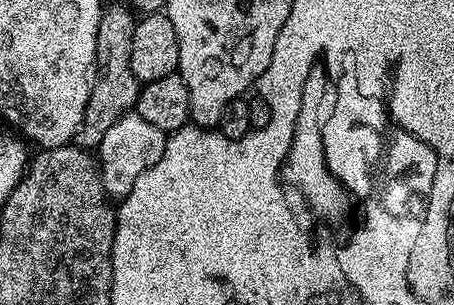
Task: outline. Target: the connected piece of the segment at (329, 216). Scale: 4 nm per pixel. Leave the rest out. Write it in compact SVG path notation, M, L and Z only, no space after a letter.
M315 64L305 78L303 96L300 103L300 114L296 117L293 129L292 145L289 146L288 157L282 168L283 182L298 189L306 197L309 207L315 215L324 220L336 223L342 220L348 211L350 195L342 184L333 176L327 167L323 149L322 133L322 103L324 101L324 87L326 85L326 71L321 64Z

